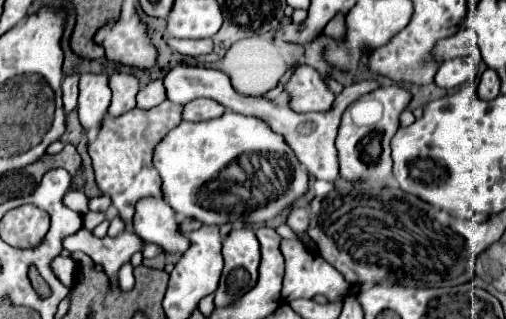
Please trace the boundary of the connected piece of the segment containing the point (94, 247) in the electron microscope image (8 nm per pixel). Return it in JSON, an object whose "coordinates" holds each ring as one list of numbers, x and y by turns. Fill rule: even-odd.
{"coordinates":[[82,229,82,231,66,237,62,245,68,253,82,251,88,257,92,257,92,261,100,263,112,279,116,279,118,269,124,263,128,263,136,251,144,249,144,243,140,243,140,239,136,239,134,231,122,231,118,237,98,239,92,235,92,231]]}

